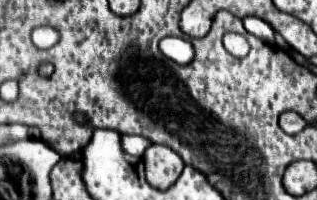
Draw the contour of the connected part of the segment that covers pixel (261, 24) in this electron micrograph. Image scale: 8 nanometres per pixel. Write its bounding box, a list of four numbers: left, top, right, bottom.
[248,17,274,41]

